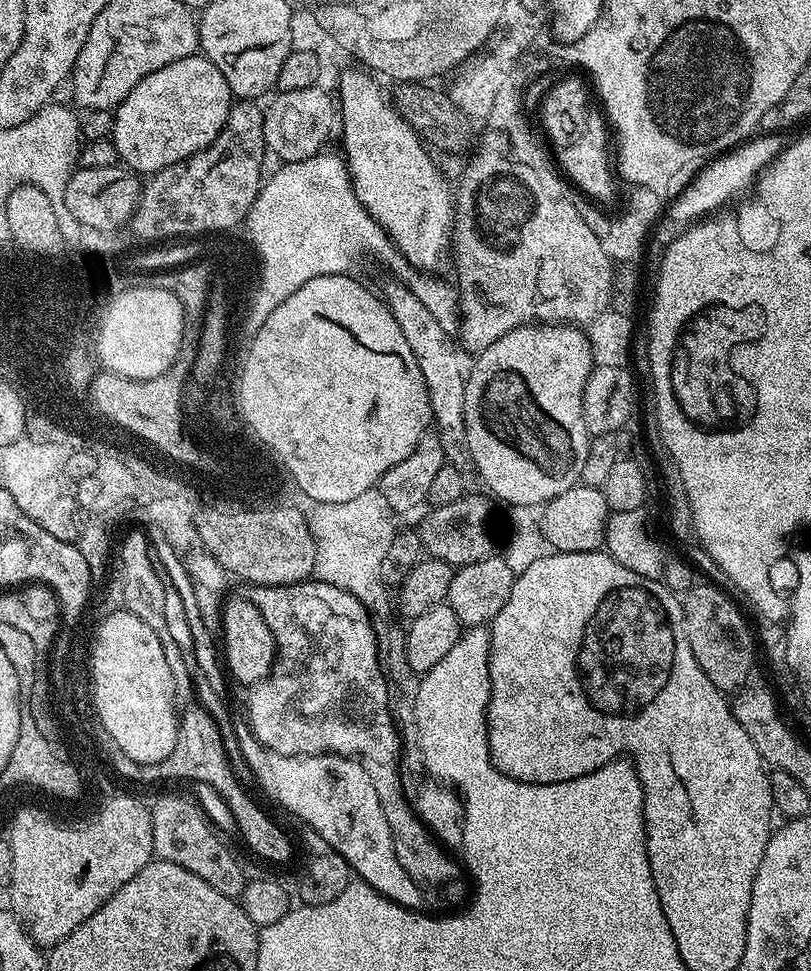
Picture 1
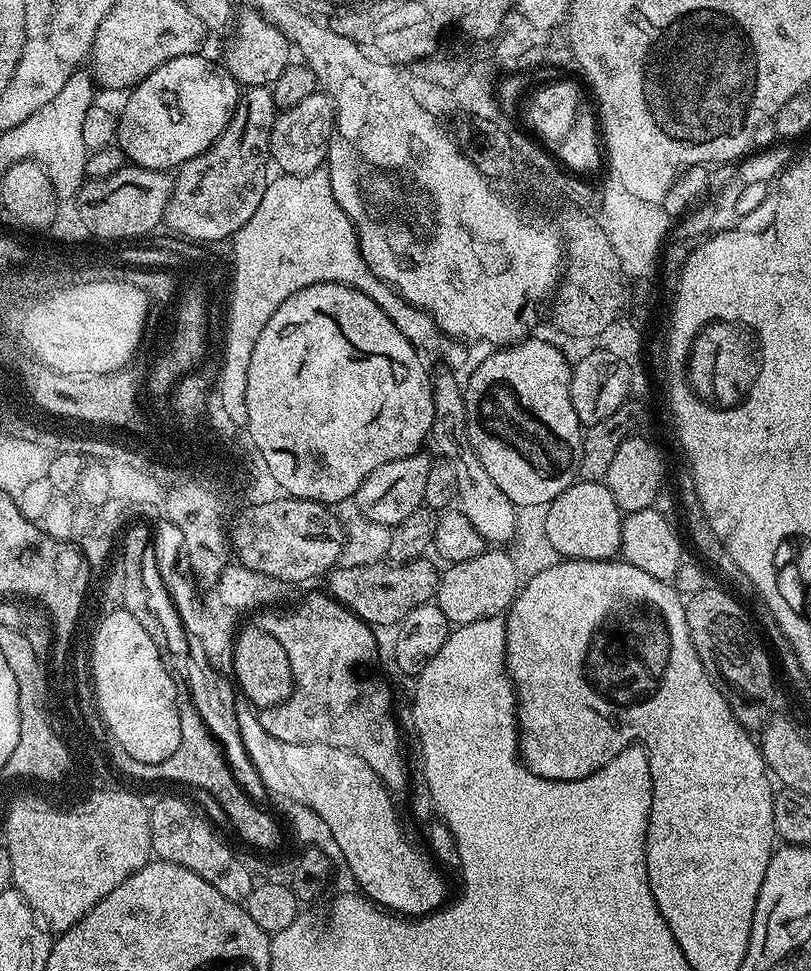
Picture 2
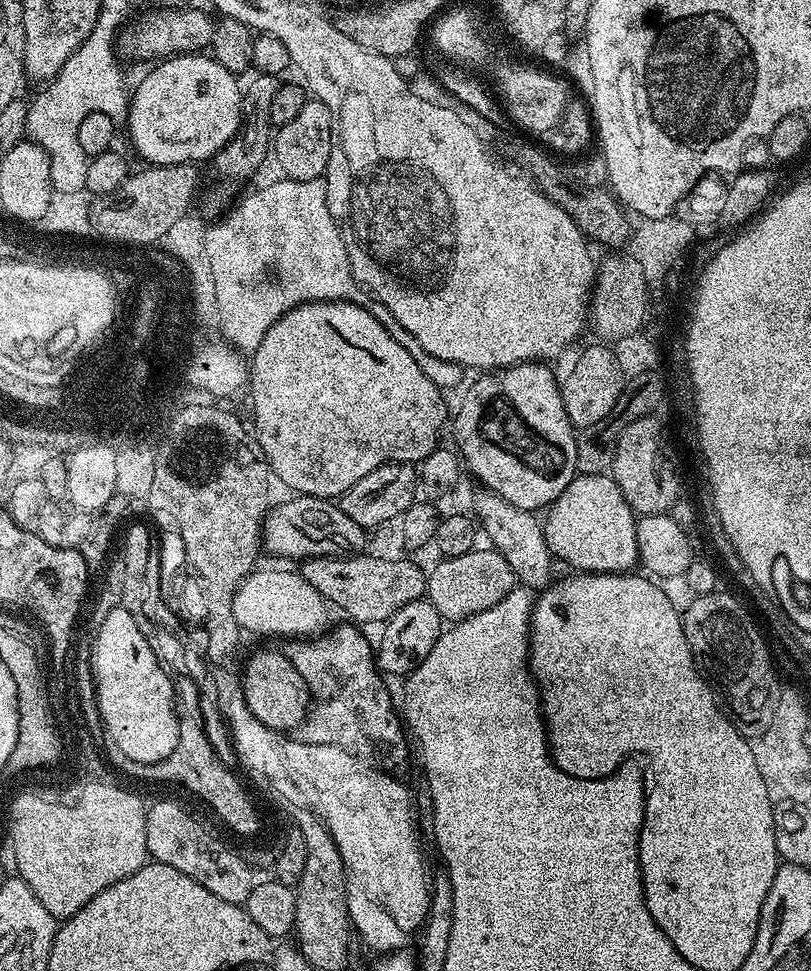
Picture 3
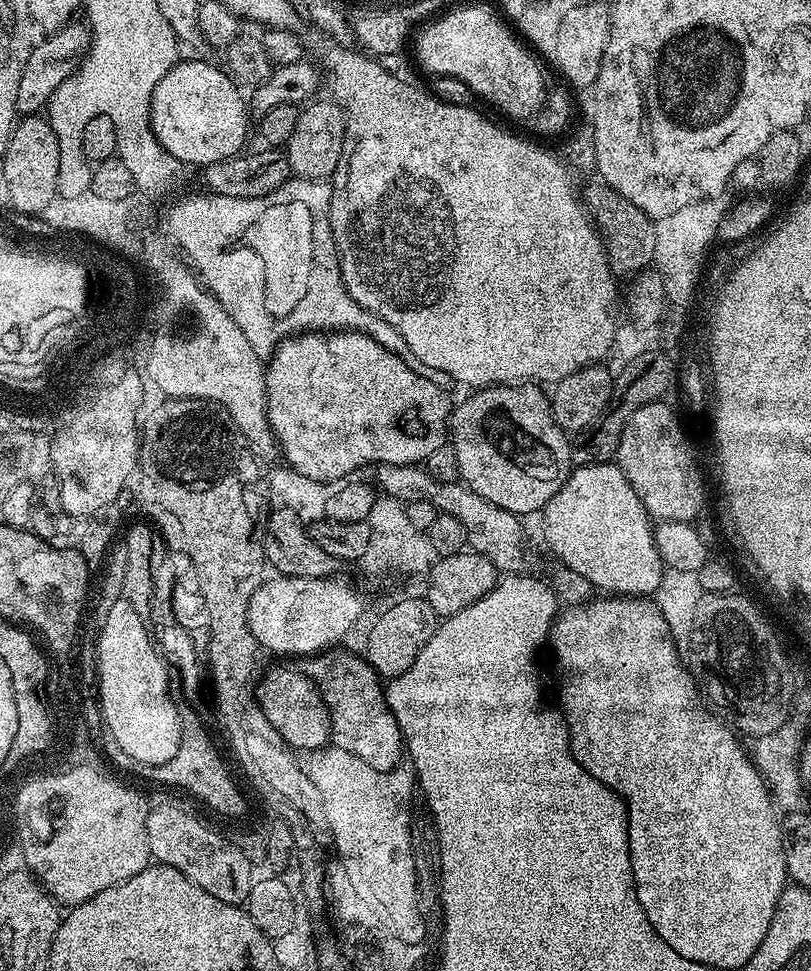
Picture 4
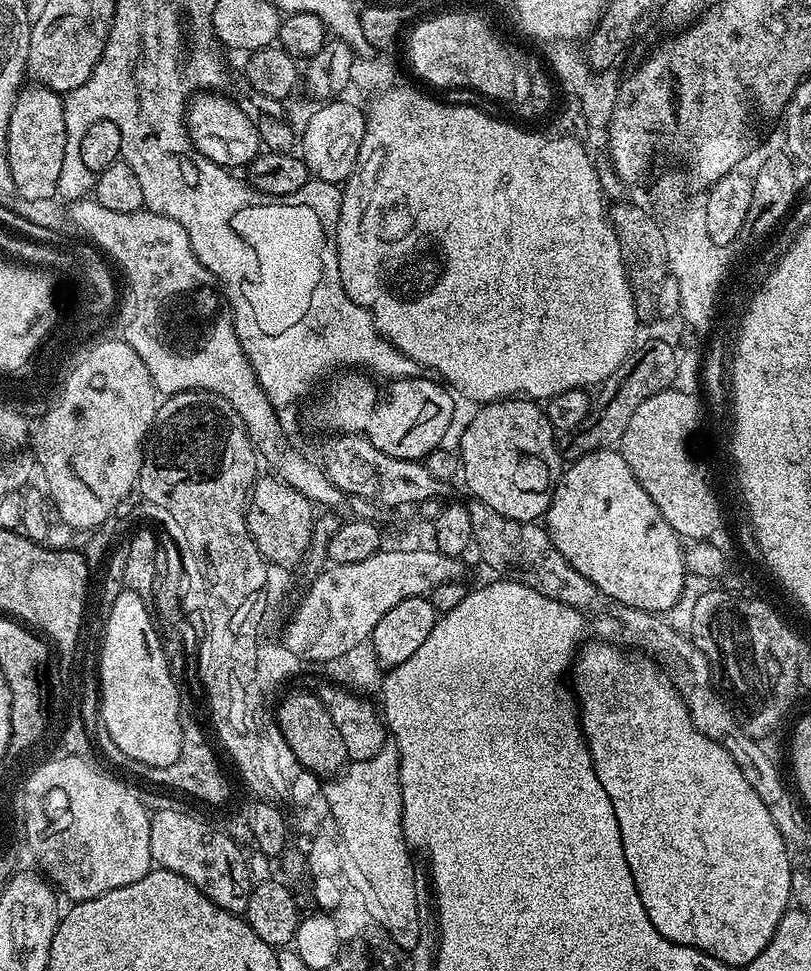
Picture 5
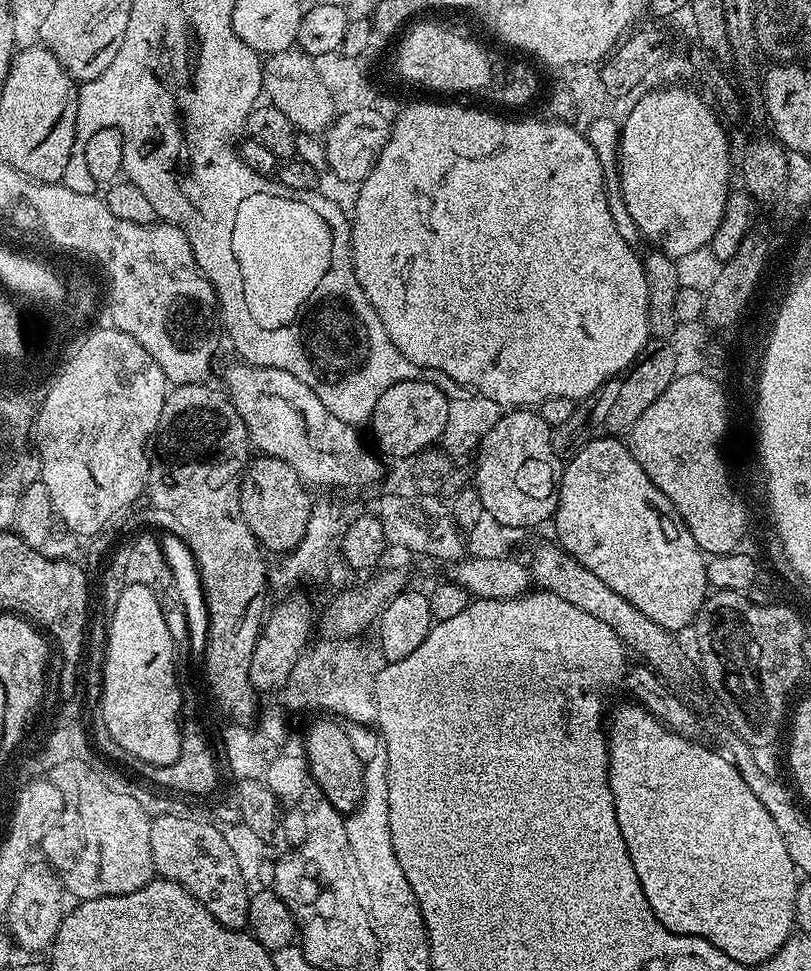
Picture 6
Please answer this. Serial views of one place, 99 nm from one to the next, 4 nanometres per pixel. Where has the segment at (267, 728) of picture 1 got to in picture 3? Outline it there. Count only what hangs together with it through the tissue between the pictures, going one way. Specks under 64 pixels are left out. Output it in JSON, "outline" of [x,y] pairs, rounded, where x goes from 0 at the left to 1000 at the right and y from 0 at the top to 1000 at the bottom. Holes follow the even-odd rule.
{"outline":[[[423,642],[416,647],[406,646],[383,657],[360,657],[354,660],[353,674],[358,678],[358,682],[363,682],[363,690],[367,690],[367,694],[372,694],[383,721],[380,739],[370,745],[375,749],[374,758],[376,762],[422,766],[446,779],[464,783],[464,786],[473,787],[475,790],[486,793],[493,791],[503,795],[506,791],[504,759],[501,757],[499,747],[491,736],[490,726],[488,729],[483,726],[483,717],[478,714],[477,706],[473,705],[475,697],[465,685],[460,660],[457,663],[444,652],[448,650],[438,642]]]}

